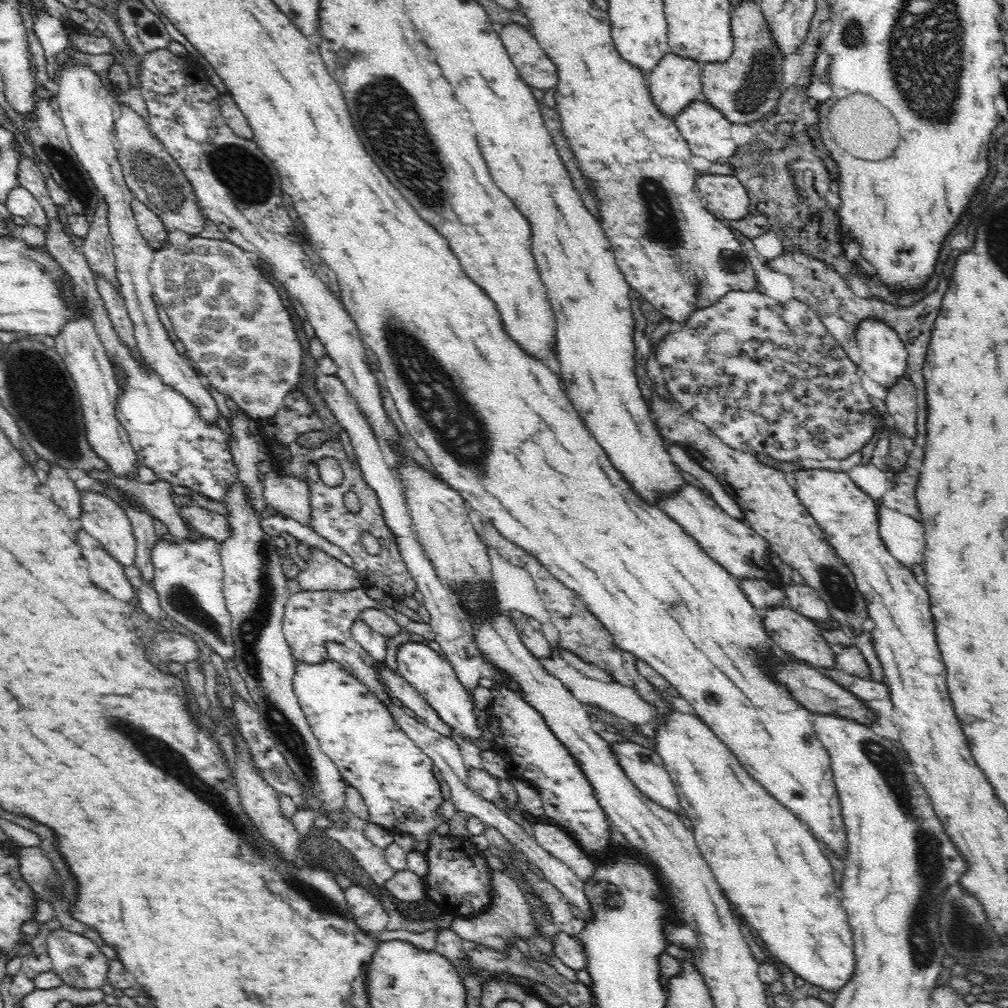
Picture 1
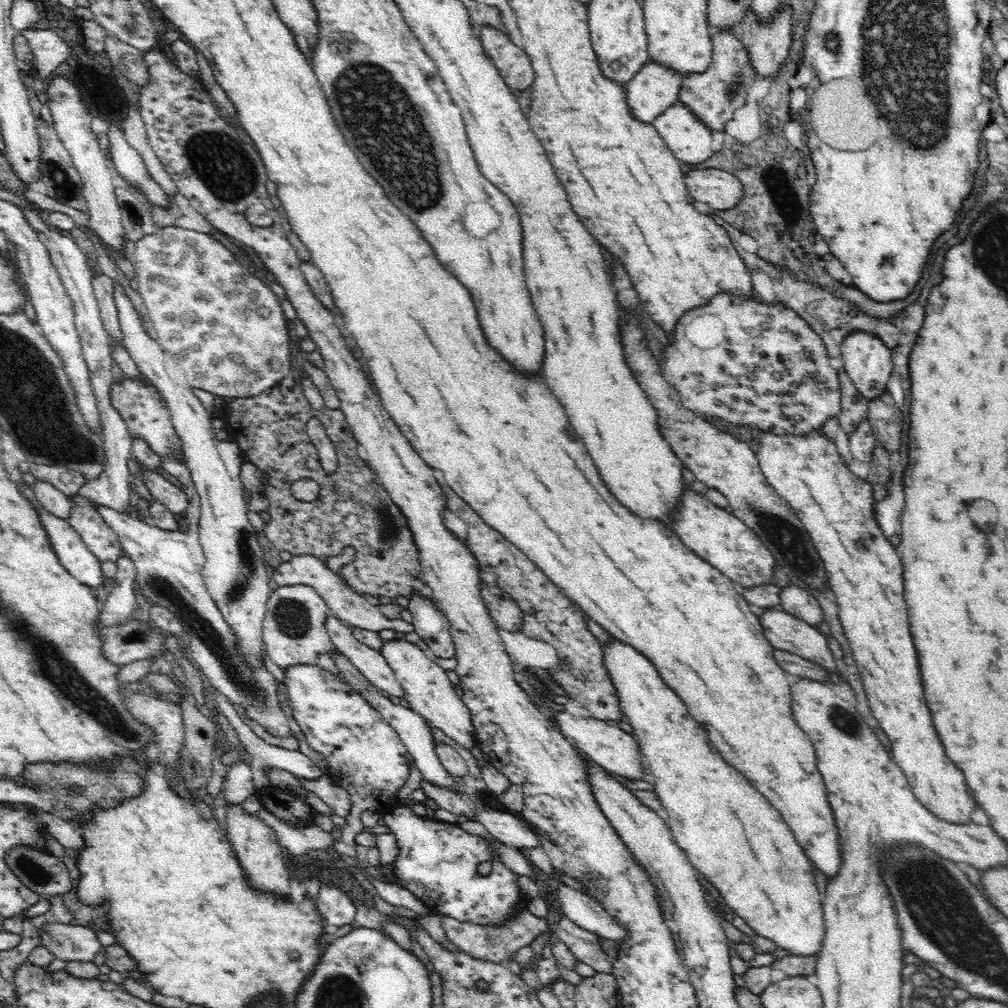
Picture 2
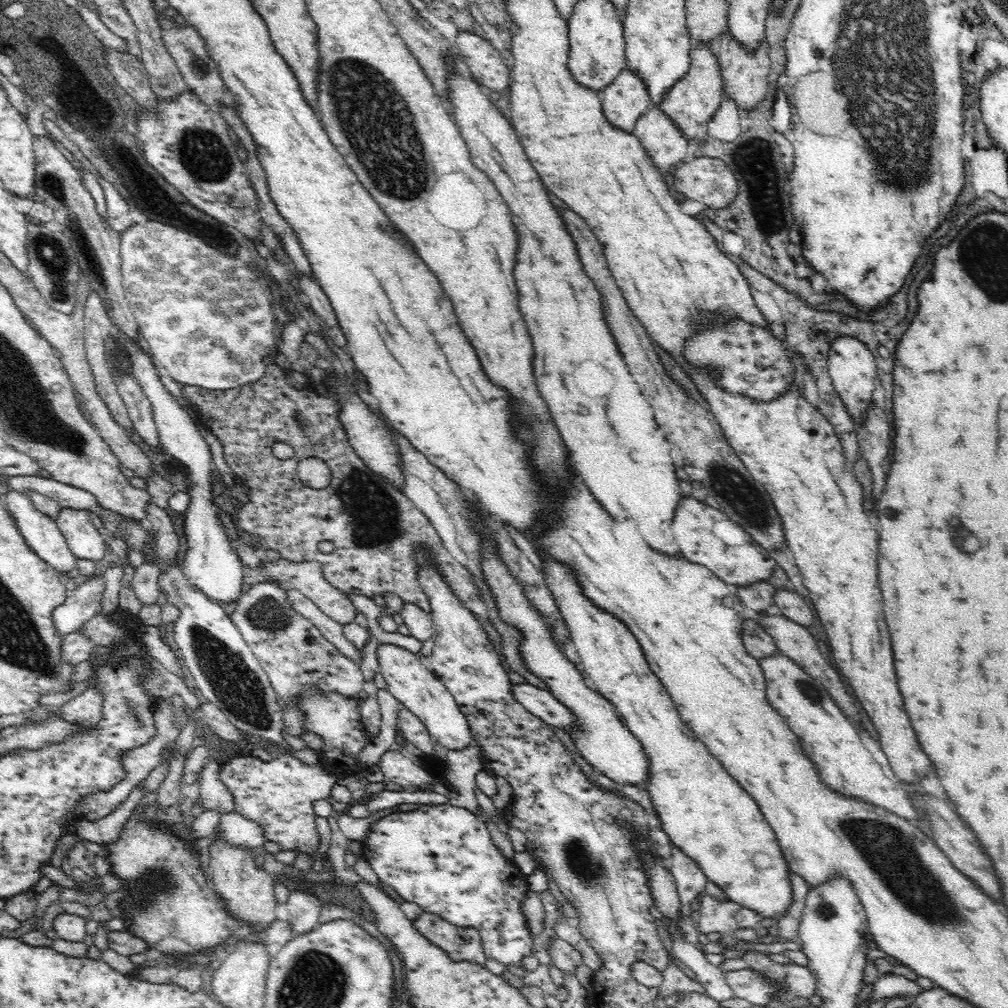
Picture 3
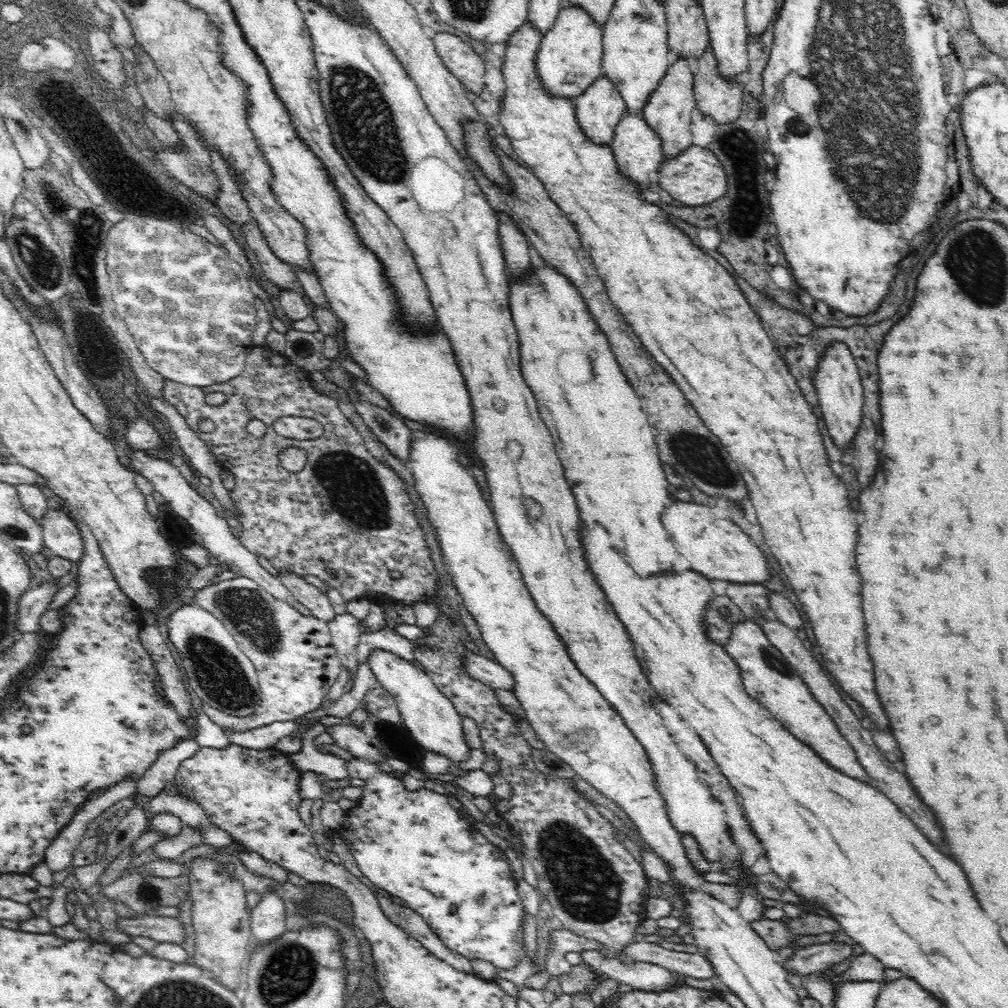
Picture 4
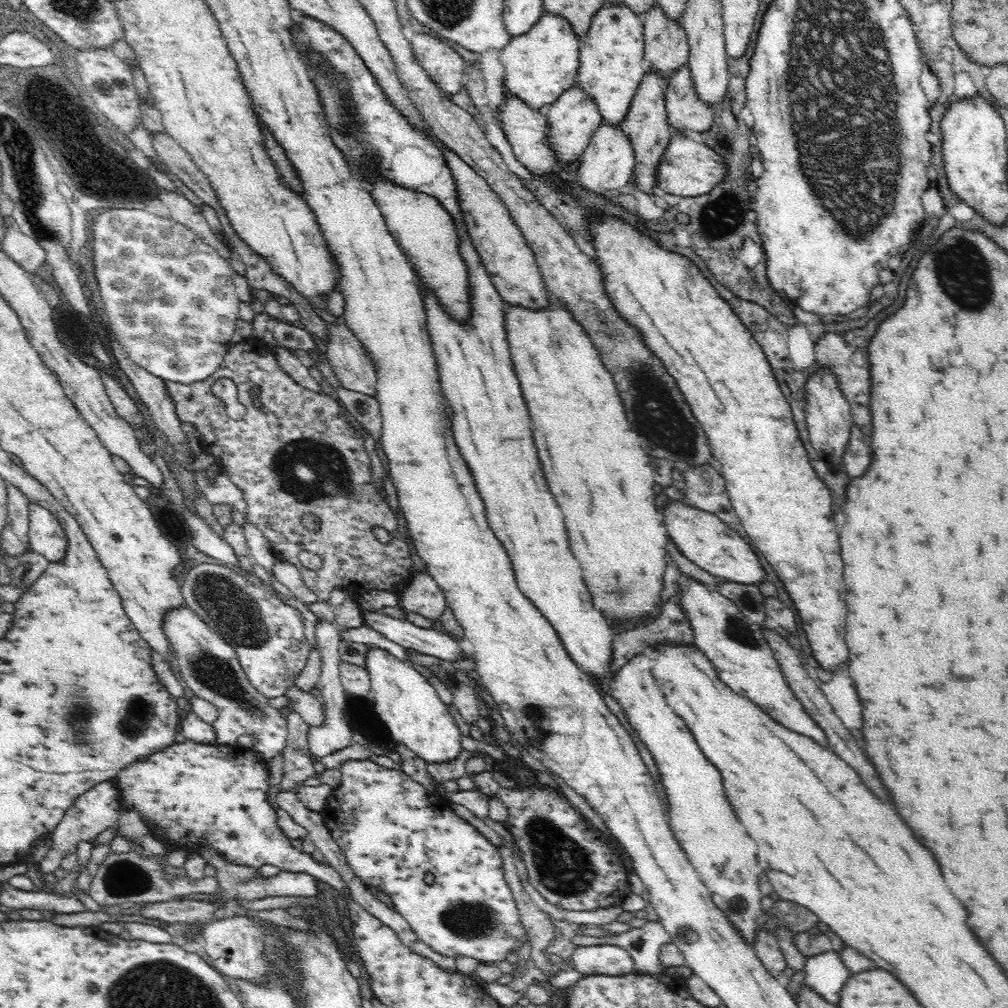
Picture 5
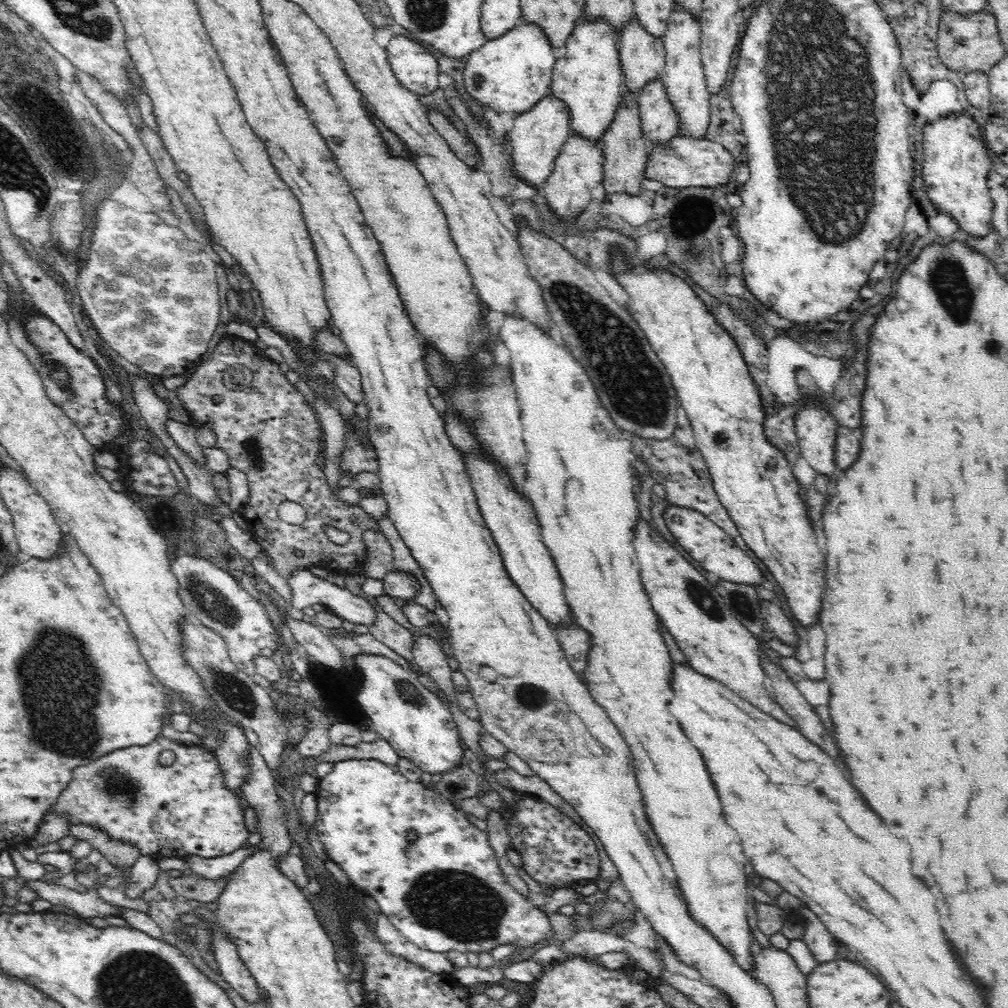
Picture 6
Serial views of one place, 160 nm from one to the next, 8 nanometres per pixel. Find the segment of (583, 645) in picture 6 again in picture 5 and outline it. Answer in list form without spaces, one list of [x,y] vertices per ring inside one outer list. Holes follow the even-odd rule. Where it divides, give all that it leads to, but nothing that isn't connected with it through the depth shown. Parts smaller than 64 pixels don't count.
[[[668,562],[668,572],[664,576],[664,592],[662,592],[661,612],[657,617],[648,620],[648,624],[640,626],[635,630],[620,635],[615,634],[613,640],[613,650],[615,650],[615,666],[623,667],[627,665],[636,655],[640,654],[646,647],[655,647],[660,644],[690,644],[694,645],[695,632],[691,625],[690,619],[680,606],[680,596],[666,598],[670,594],[676,594],[676,584],[682,580],[682,574],[678,568],[674,568],[676,563]]]

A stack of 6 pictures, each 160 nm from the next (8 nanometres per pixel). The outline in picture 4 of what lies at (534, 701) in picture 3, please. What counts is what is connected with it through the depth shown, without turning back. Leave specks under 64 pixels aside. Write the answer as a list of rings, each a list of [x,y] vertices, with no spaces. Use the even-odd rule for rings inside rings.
[[[470,653],[467,656],[467,671],[471,678],[481,681],[492,689],[511,691],[513,677],[498,662]]]

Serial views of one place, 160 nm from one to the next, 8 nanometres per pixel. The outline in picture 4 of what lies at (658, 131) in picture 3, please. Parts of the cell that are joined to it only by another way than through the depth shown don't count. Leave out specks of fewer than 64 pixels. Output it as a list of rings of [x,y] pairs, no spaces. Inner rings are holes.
[[[640,112],[628,113],[620,120],[620,124],[614,129],[614,136],[610,143],[615,154],[615,159],[619,164],[619,170],[625,176],[637,182],[639,188],[643,190],[652,188],[650,173],[659,172],[660,167],[666,160],[672,158],[672,156],[663,152],[663,146],[661,146],[663,141],[660,141],[659,134],[648,127],[643,113]]]

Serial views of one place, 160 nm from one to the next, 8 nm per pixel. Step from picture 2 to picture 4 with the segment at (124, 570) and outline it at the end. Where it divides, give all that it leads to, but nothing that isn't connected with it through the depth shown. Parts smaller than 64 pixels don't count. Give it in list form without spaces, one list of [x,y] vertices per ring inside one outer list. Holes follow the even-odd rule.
[[[43,583],[38,588],[31,588],[28,594],[22,597],[20,602],[20,616],[18,616],[18,628],[22,632],[38,632],[40,630],[40,616],[50,607],[51,596],[55,593],[59,583]]]

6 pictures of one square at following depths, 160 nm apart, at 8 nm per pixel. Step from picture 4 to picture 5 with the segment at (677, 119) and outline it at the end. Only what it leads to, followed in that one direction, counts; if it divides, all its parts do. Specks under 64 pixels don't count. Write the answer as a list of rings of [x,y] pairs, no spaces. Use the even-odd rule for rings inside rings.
[[[650,72],[642,79],[631,105],[627,110],[625,119],[620,123],[621,130],[631,138],[633,150],[635,150],[635,174],[632,174],[632,183],[636,182],[643,192],[652,194],[652,188],[657,186],[656,173],[658,164],[666,152],[669,142],[674,140],[676,132],[668,120],[665,110],[665,92],[670,76]]]

